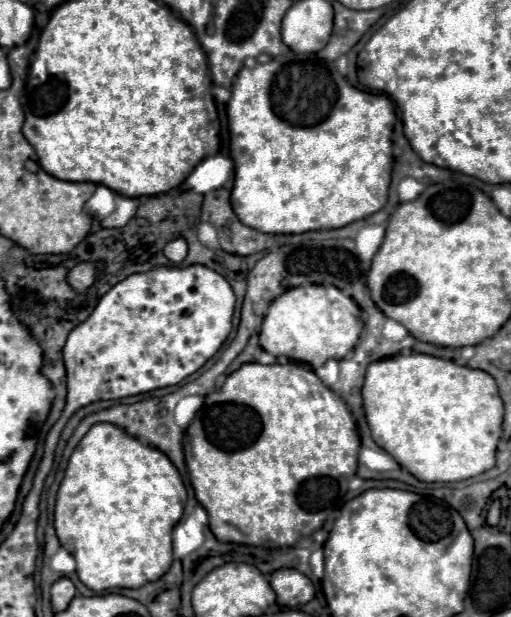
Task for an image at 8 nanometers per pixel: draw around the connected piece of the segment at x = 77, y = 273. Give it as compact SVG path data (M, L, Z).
M80 263L80 265L76 265L68 275L70 285L76 291L86 291L86 287L90 287L96 281L96 275L94 275L96 267L98 267L98 263Z

